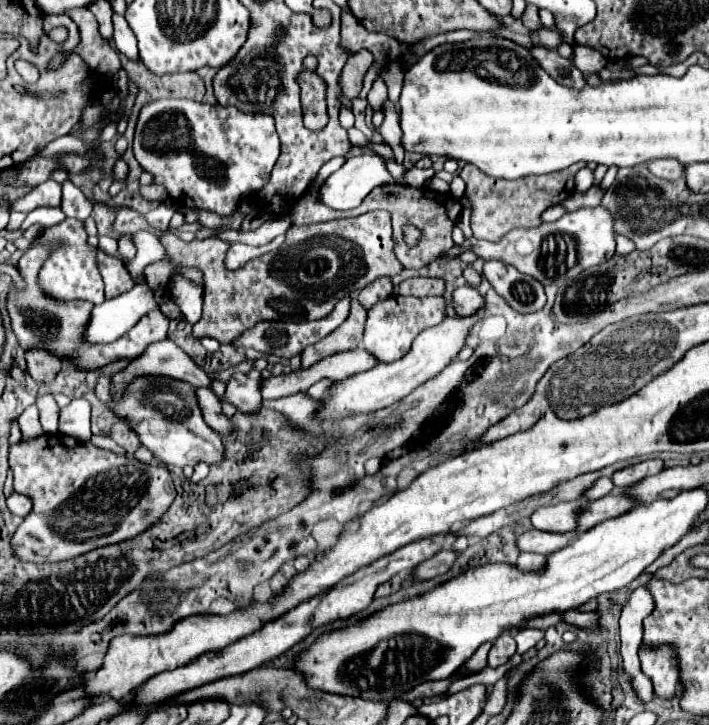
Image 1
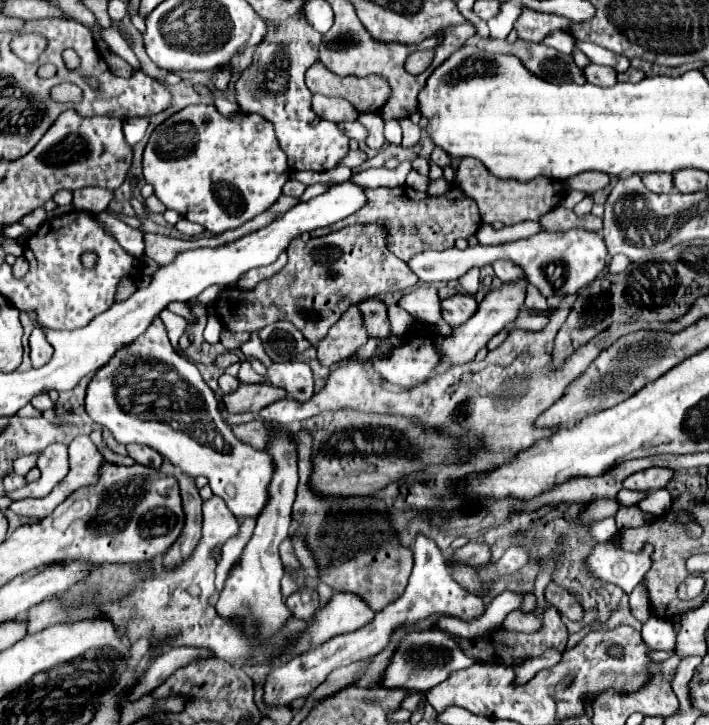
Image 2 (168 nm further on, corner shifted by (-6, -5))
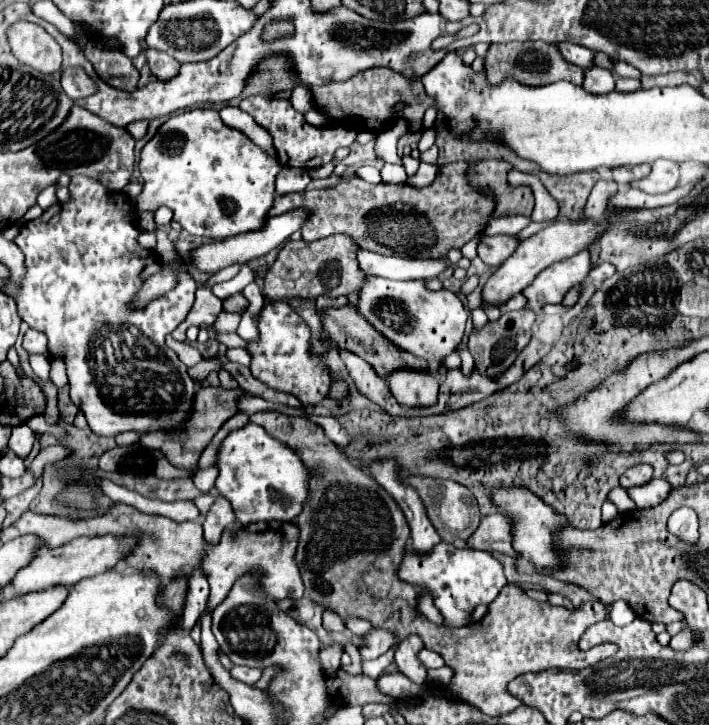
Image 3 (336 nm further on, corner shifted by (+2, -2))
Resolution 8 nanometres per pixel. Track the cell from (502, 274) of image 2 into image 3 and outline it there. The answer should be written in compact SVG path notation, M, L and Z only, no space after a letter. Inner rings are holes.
M496 234L496 236L482 236L478 244L478 256L482 258L484 264L488 266L500 266L520 244L516 236L508 234Z

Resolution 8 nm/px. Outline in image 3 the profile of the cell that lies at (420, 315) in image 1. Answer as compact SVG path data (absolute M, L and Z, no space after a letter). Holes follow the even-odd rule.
M396 370L386 380L402 406L430 406L436 402L440 380L432 370Z

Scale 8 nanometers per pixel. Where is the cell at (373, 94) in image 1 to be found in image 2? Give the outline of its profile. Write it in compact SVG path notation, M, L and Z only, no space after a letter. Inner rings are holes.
M400 119L400 125L402 125L402 131L404 131L402 145L404 145L404 147L414 147L414 145L422 139L420 127L414 125L410 119Z

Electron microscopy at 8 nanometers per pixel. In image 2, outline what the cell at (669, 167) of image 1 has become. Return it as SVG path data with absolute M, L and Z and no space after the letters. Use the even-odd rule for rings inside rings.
M644 173L642 183L646 189L654 193L670 193L672 191L672 173Z

